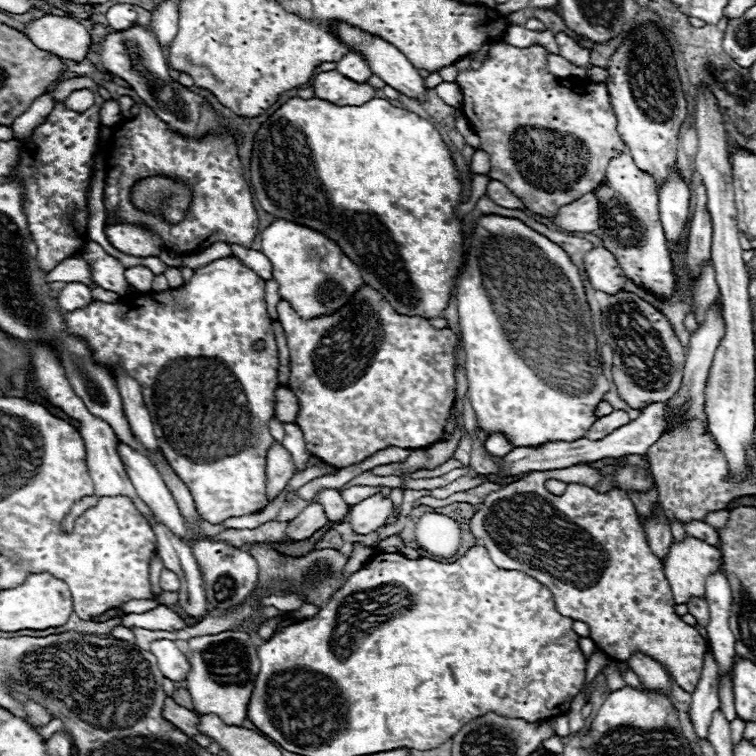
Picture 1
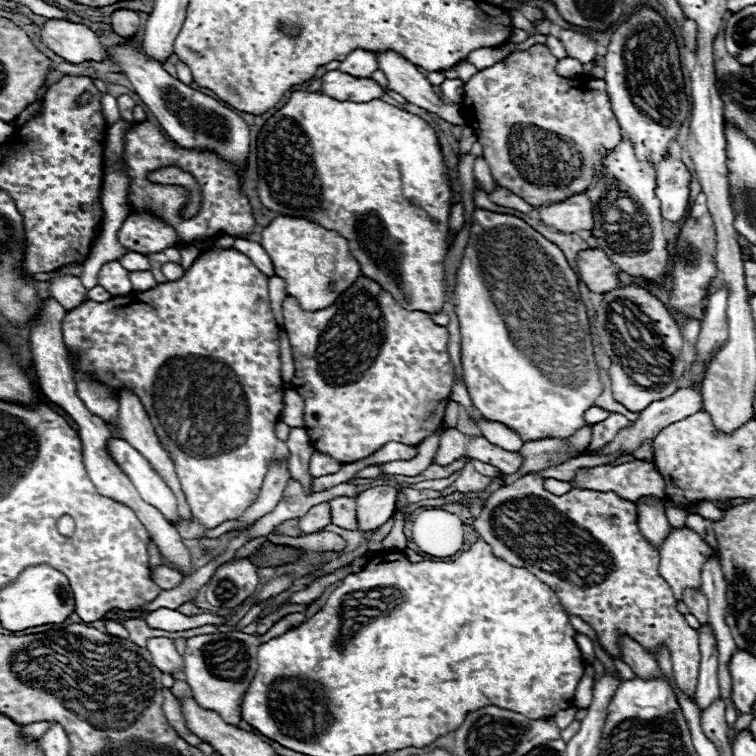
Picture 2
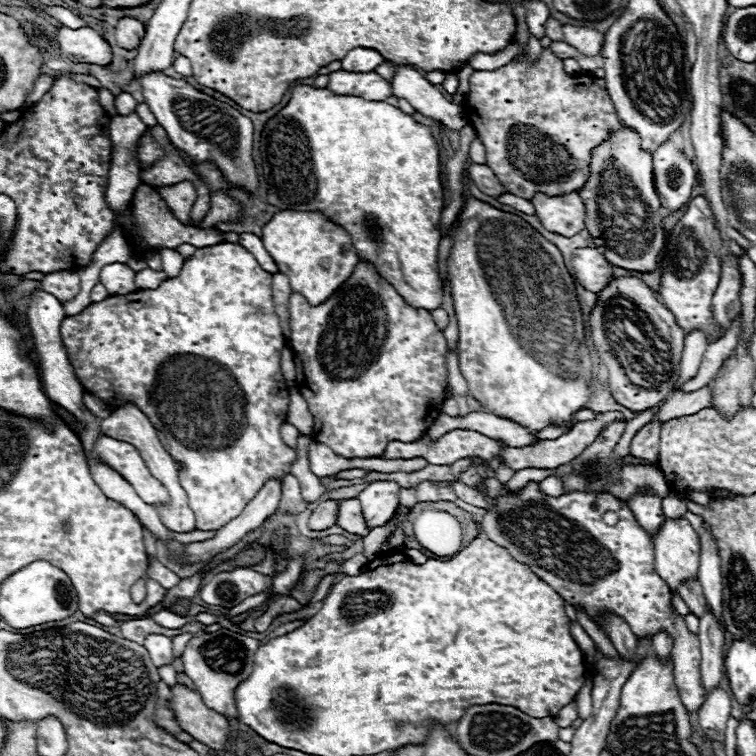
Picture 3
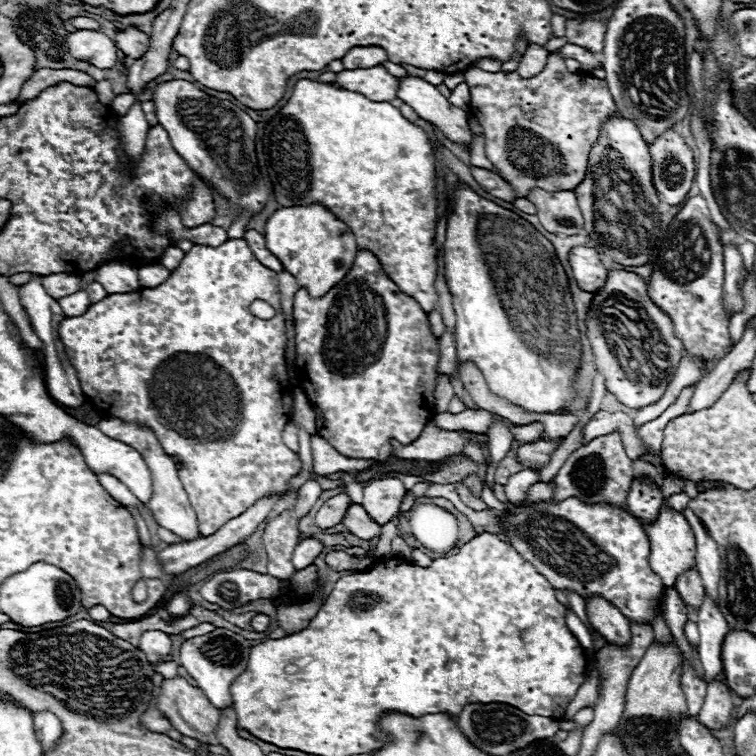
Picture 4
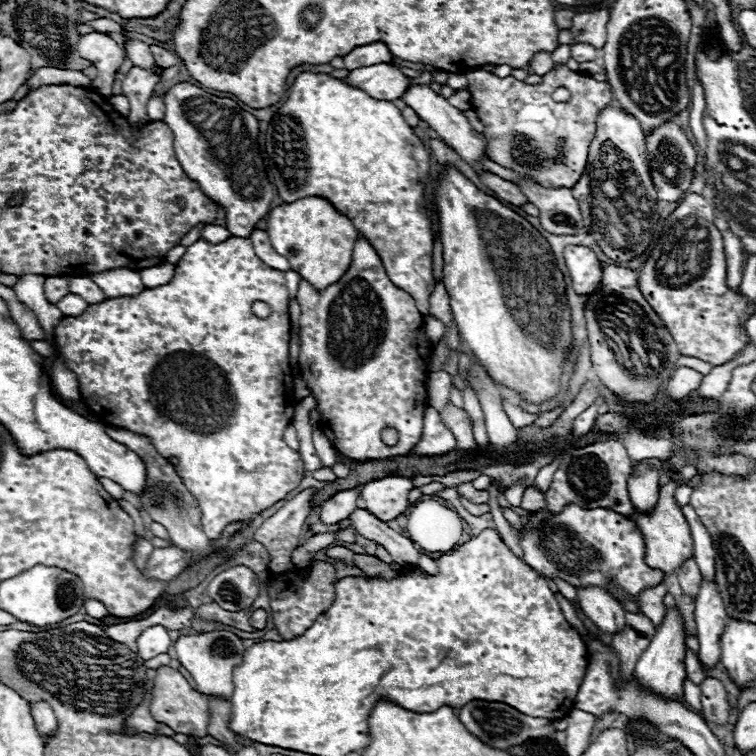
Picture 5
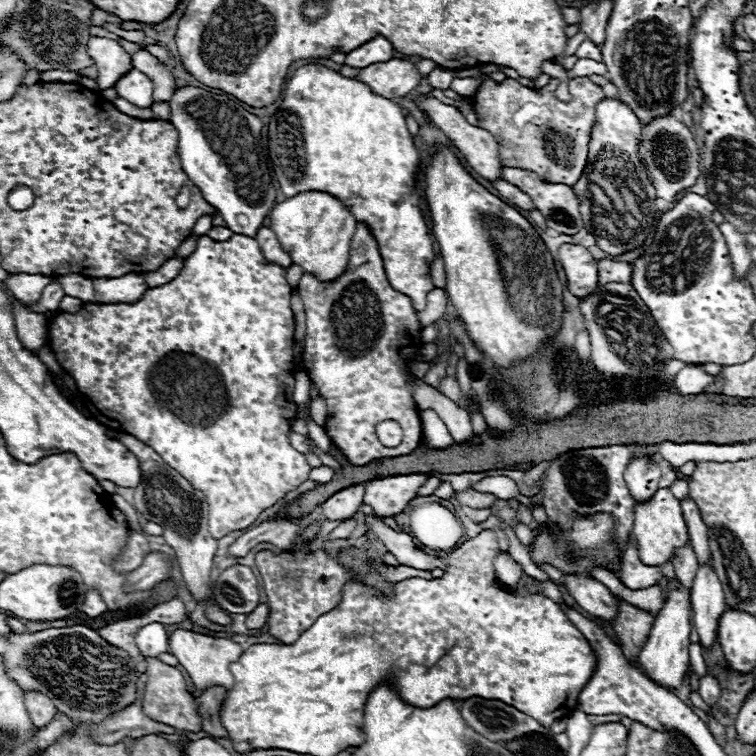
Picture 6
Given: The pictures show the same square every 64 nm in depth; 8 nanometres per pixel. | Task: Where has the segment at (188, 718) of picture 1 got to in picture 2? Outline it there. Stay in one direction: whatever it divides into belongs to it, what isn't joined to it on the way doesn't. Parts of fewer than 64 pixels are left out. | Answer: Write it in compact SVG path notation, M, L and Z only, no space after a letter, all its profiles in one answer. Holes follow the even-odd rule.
M162 688L162 694L164 696L162 710L164 710L164 716L168 718L168 724L170 724L186 742L190 742L192 746L202 744L202 740L186 728L186 718L184 718L184 714L182 714L182 710L180 710L180 704L178 704L178 700L174 698L170 689Z

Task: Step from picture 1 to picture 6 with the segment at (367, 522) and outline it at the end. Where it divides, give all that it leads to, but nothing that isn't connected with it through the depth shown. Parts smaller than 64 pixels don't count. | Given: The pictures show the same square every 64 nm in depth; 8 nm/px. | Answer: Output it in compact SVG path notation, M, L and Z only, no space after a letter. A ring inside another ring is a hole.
M406 474L370 480L366 484L364 504L368 504L380 518L392 518L410 504L426 478L426 474Z

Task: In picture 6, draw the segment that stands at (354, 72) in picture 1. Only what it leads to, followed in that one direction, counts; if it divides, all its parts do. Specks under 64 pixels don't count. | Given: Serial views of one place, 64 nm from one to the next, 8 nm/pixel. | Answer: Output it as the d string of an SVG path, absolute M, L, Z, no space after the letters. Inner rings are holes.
M376 36L370 42L348 52L344 64L352 66L352 68L366 68L374 62L388 62L390 58L394 58L392 44L384 36Z

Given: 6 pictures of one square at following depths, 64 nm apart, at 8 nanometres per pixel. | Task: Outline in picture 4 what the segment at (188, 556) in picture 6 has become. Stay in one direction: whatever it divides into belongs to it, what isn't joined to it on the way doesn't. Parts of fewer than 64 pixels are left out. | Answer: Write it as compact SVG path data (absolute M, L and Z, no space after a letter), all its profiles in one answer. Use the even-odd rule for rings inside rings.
M104 418L104 420L98 422L98 428L100 428L106 436L110 436L110 438L114 438L114 440L120 440L120 442L124 442L124 444L130 444L134 450L138 450L138 452L142 454L144 462L146 462L148 468L150 468L152 482L154 482L154 496L152 496L152 500L148 502L148 508L152 510L154 520L156 520L162 528L168 528L170 532L182 536L186 542L188 542L188 540L196 540L196 538L200 536L196 512L194 512L194 508L190 506L190 500L188 500L186 490L182 488L182 482L180 482L180 478L178 478L178 468L176 468L174 458L170 458L170 456L162 450L162 446L160 446L158 438L156 438L156 434L154 434L148 426L138 426L138 424L122 422L120 418Z

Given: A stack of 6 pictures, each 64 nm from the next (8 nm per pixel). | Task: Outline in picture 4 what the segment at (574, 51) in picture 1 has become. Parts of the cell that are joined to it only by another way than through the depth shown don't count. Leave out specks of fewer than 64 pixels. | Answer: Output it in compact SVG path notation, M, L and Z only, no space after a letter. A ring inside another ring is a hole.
M568 20L566 22L566 40L576 46L586 46L586 50L594 50L594 54L604 48L606 24L596 20Z

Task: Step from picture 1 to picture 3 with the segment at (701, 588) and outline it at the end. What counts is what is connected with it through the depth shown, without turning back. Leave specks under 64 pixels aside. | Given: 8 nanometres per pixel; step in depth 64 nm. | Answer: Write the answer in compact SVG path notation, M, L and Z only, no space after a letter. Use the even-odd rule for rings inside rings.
M684 518L666 520L652 540L656 554L656 572L672 592L678 592L678 586L682 582L690 582L698 576L700 538Z

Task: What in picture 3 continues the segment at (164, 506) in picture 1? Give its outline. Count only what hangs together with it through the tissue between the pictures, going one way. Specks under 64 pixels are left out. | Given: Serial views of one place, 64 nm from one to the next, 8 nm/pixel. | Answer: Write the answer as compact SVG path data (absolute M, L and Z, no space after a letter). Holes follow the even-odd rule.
M102 436L94 448L94 456L100 456L116 472L120 472L138 492L138 496L148 504L170 502L168 490L150 474L142 456L134 446L110 436Z

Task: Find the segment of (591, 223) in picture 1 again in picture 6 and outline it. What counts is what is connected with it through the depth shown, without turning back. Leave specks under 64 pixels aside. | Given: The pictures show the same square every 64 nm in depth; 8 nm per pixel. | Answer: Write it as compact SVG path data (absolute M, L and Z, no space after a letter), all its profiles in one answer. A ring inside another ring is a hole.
M504 168L502 178L514 186L518 186L524 194L528 194L534 202L534 206L542 212L546 218L546 226L560 232L560 234L576 234L584 228L580 210L578 210L578 198L574 196L572 188L566 184L550 184L542 182L534 172L518 170L518 168ZM552 212L562 212L568 218L552 220Z

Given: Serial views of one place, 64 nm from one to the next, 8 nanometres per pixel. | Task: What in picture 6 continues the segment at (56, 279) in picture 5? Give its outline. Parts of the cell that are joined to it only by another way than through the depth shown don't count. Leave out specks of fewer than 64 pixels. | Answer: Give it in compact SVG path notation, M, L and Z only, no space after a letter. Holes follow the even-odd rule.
M54 278L54 280L50 280L50 284L46 286L46 290L42 292L42 298L40 298L40 304L36 304L36 306L30 306L30 310L32 312L44 312L44 310L58 310L58 306L60 306L60 300L66 296L66 292L64 292L64 288L62 288L62 284Z

